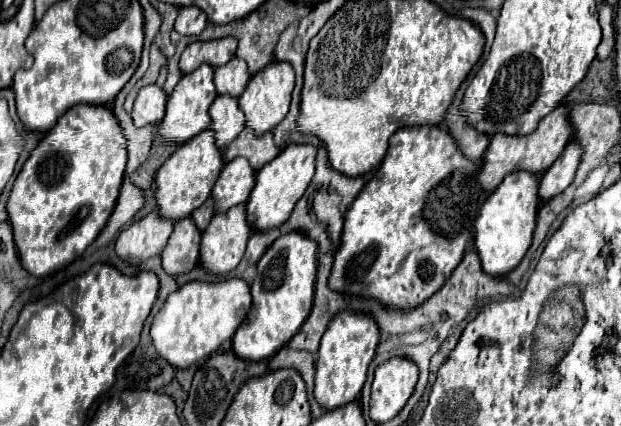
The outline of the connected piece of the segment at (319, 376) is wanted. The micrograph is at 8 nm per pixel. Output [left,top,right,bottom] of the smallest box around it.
[314,312,380,408]

